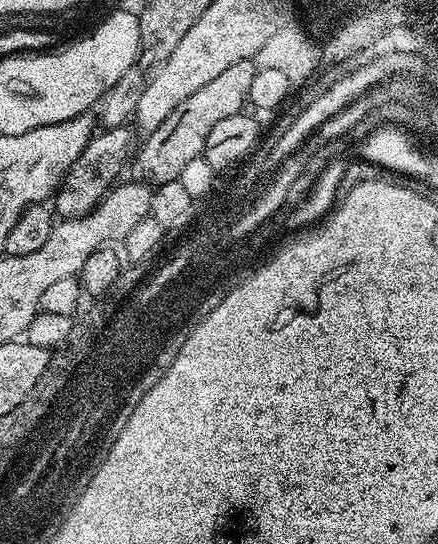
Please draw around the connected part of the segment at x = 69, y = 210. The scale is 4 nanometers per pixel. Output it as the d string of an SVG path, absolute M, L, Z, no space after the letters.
M122 126L119 128L106 128L98 131L87 142L83 154L71 162L71 170L61 180L61 187L57 189L52 197L51 204L56 215L61 220L70 220L86 216L99 201L104 198L106 192L118 183L121 167L125 163L130 163L135 152L135 132L132 127Z

